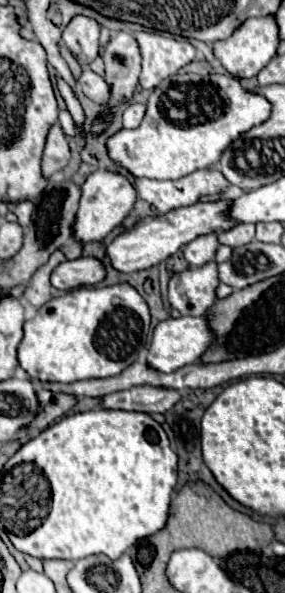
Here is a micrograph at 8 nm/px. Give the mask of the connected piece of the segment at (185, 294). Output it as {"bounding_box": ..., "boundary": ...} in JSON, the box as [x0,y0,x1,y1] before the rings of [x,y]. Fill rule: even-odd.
{"bounding_box":[169,261,219,317],"boundary":[[[207,261],[201,267],[187,267],[185,271],[179,271],[169,279],[169,303],[181,315],[201,317],[217,301],[217,295],[215,295],[217,287],[219,287],[219,277],[217,277],[217,263],[215,261]]]}

